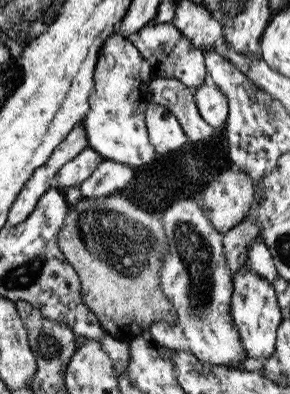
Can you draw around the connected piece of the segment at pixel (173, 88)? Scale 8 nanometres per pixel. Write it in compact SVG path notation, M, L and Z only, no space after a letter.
M155 77L149 87L151 100L172 111L190 141L214 137L214 128L200 117L195 96L185 84L175 78Z

